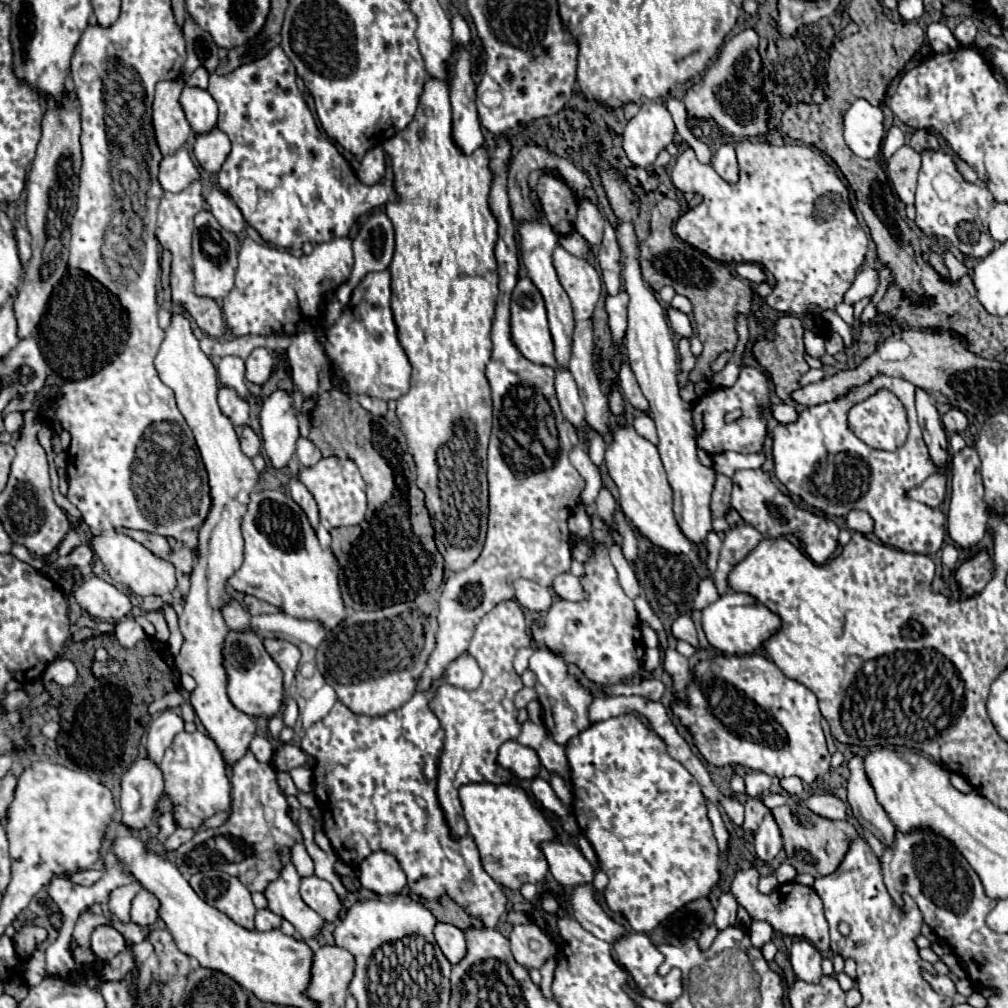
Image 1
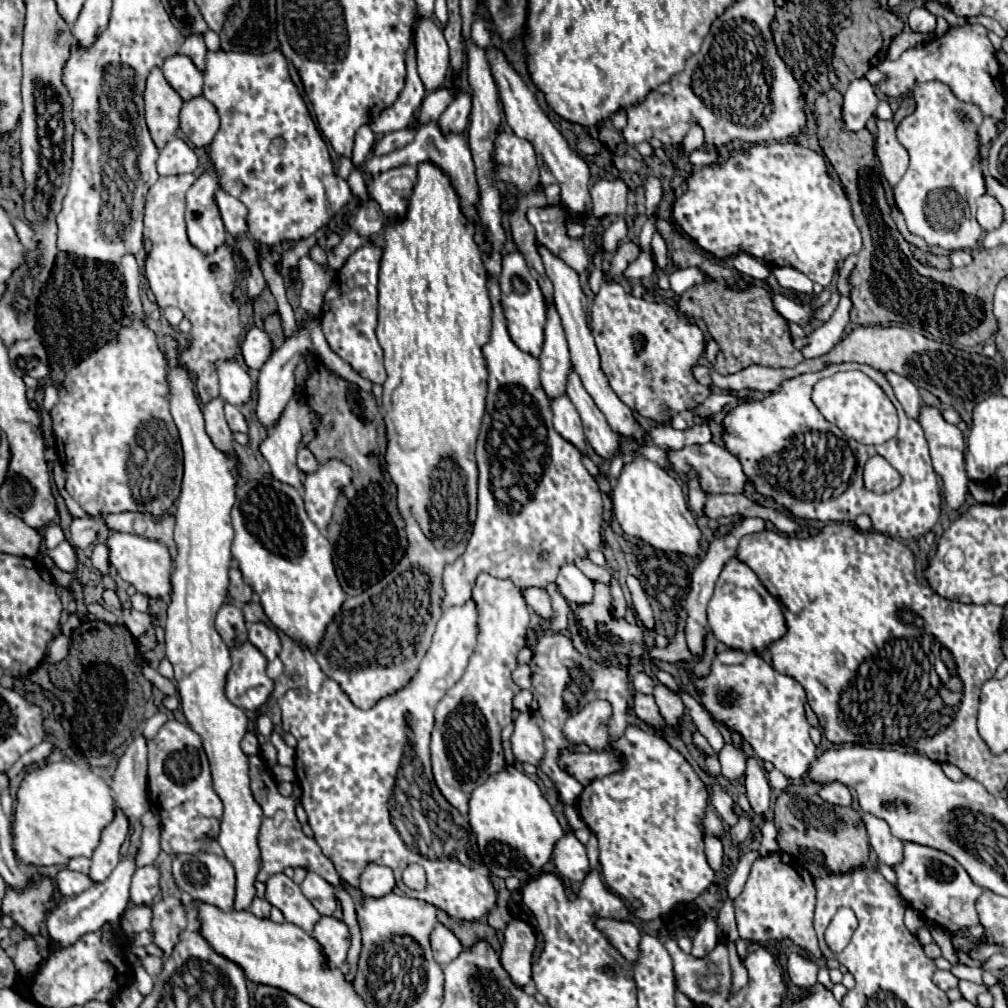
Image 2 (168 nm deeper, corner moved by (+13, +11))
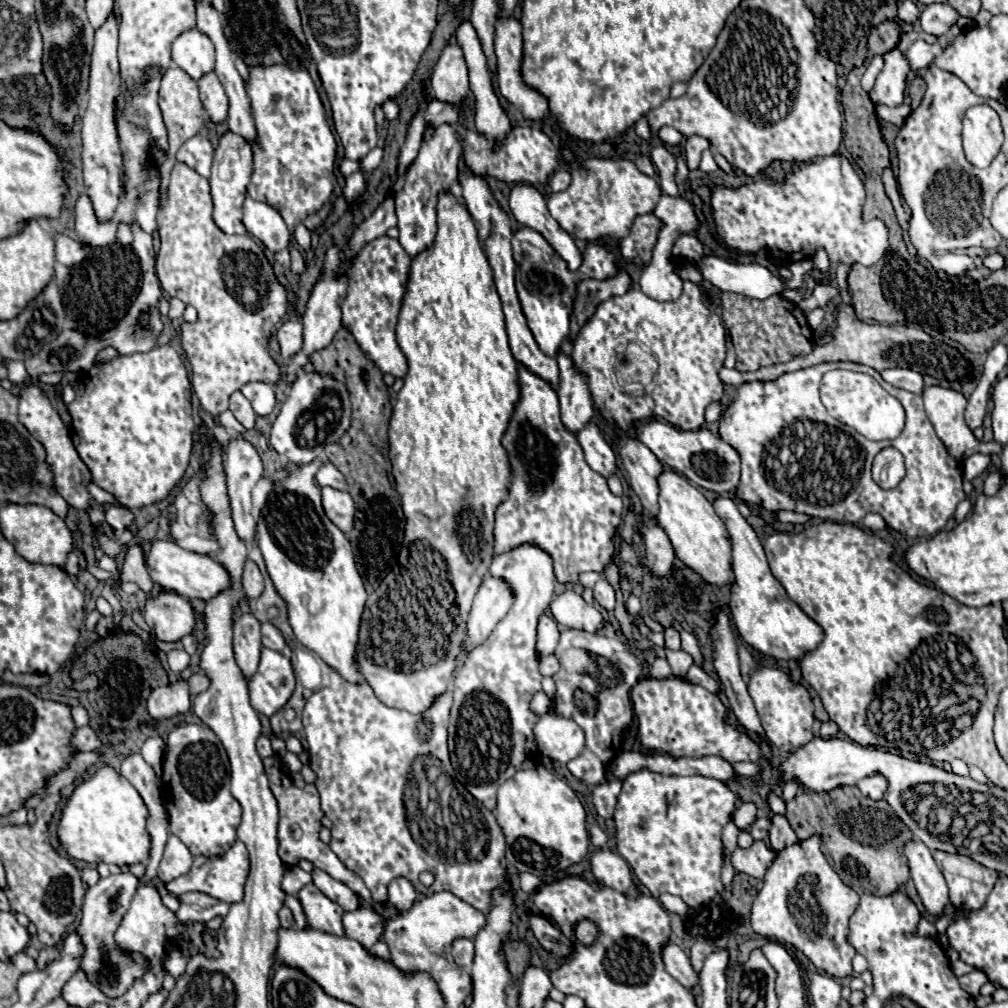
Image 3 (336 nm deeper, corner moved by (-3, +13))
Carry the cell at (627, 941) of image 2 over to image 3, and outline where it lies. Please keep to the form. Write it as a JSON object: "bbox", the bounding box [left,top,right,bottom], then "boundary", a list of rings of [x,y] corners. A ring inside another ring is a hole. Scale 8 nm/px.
{"bbox":[662,941,698,987],"boundary":[[[666,941],[662,945],[662,963],[664,969],[676,979],[680,981],[684,987],[696,987],[698,985],[698,975],[692,971],[690,959],[686,957],[686,953],[672,941]]]}

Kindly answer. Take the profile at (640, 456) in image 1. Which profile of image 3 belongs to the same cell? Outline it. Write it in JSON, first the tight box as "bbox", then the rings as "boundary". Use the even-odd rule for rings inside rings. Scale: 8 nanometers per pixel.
{"bbox":[654,471,734,585],"boundary":[[[662,471],[658,477],[658,487],[660,487],[658,513],[654,517],[656,517],[658,527],[662,527],[664,533],[668,535],[676,551],[676,557],[684,565],[700,573],[704,581],[712,585],[732,583],[734,581],[732,567],[730,567],[732,547],[730,547],[726,527],[716,515],[712,503],[706,501],[706,497],[684,475],[678,475],[676,471]]]}

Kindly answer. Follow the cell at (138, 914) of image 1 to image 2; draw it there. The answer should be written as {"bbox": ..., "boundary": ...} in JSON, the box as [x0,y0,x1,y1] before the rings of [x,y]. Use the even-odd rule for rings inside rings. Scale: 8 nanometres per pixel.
{"bbox":[130,865,160,905],"boundary":[[[146,865],[136,869],[132,877],[132,887],[130,887],[130,899],[136,905],[150,905],[154,895],[158,893],[158,881],[160,881],[160,871],[154,865]]]}

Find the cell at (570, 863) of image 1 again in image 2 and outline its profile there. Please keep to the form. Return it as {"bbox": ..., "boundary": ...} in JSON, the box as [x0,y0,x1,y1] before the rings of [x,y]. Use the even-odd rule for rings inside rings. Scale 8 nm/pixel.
{"bbox":[554,833,590,881],"boundary":[[[566,833],[554,847],[554,865],[570,881],[584,881],[590,871],[586,847],[572,833]]]}

